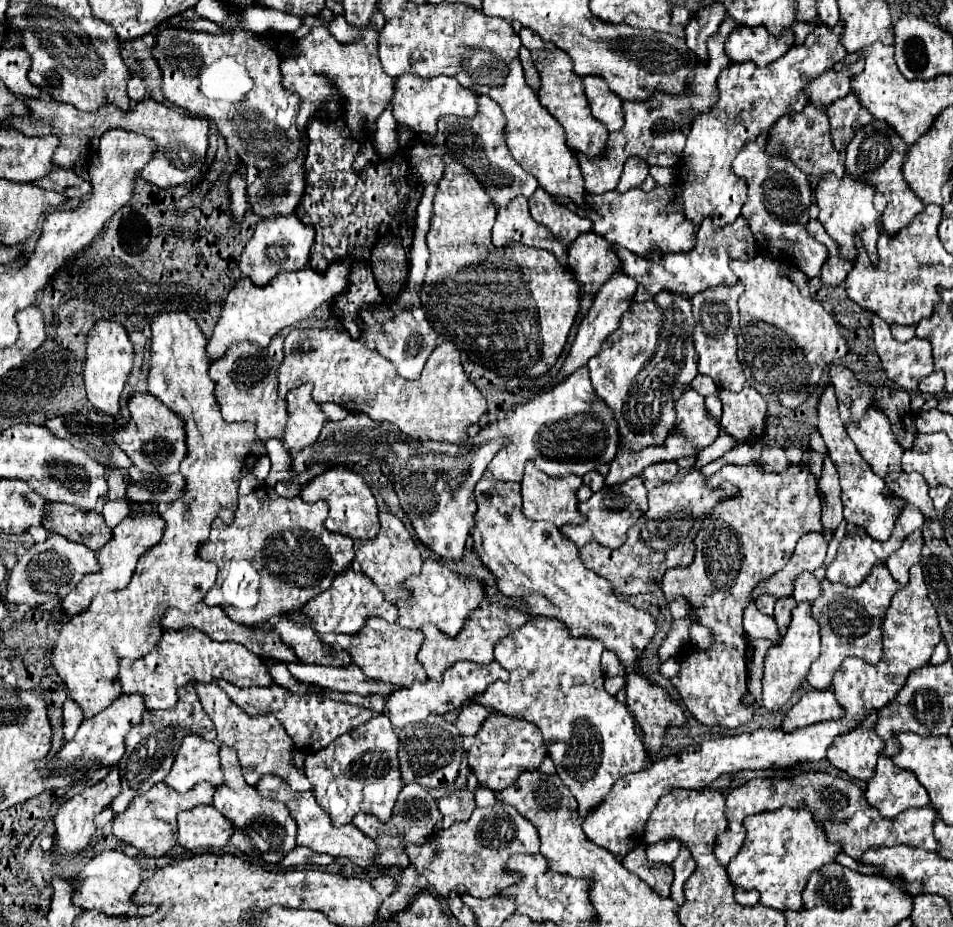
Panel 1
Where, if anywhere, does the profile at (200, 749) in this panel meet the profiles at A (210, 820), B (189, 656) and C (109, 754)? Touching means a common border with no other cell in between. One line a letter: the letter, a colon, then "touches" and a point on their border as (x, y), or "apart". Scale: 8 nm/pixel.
A: apart
B: apart
C: apart

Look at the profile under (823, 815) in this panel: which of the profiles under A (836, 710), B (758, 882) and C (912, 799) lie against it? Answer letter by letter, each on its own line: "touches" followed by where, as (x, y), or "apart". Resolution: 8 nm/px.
A: apart
B: touches (813, 819)
C: touches (896, 815)

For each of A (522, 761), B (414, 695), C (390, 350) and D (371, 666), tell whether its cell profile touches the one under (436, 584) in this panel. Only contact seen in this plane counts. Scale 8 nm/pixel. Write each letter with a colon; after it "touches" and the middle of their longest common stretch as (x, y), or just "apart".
A: apart
B: apart
C: apart
D: touches (407, 627)

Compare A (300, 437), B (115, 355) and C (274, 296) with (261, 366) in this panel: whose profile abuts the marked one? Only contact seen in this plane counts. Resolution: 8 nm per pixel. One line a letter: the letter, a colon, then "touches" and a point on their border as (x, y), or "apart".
A: touches (288, 417)
B: apart
C: touches (246, 341)

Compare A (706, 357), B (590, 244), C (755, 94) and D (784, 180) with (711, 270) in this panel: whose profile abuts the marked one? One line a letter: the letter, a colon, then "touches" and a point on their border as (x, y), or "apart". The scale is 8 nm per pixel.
A: touches (712, 288)
B: touches (618, 259)
C: touches (712, 223)
D: touches (751, 232)

